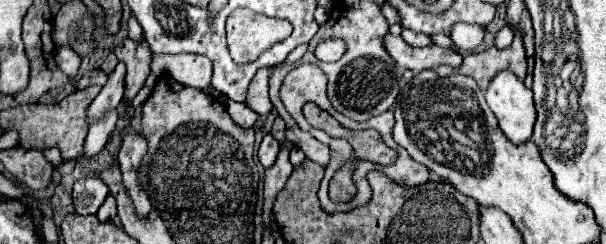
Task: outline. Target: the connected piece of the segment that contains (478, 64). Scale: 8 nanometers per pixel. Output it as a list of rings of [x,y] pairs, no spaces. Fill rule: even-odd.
[[[515,30],[513,44],[509,48],[489,48],[477,54],[467,54],[463,58],[461,68],[457,68],[461,74],[475,78],[481,90],[487,90],[491,80],[497,76],[501,70],[513,72],[519,80],[525,78],[527,74],[527,60],[525,60],[525,48],[521,34]]]

